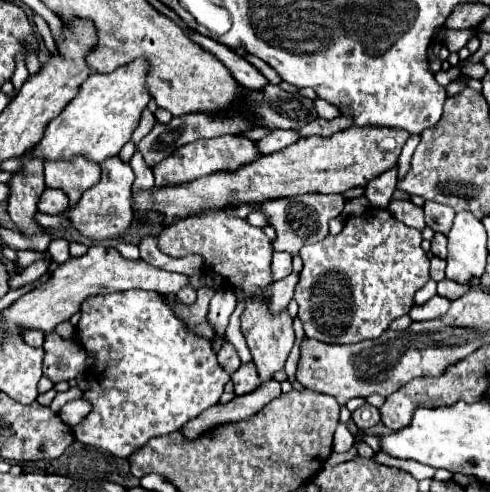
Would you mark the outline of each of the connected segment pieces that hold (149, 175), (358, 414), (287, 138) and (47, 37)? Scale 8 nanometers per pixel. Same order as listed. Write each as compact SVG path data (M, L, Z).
M135 151L135 155L129 161L133 173L135 173L135 181L133 181L133 193L141 193L141 191L153 191L155 187L154 175L151 167L147 167L143 155L139 155L139 151Z
M363 405L363 407L359 407L357 411L353 411L351 417L353 417L353 421L357 423L359 429L373 427L373 425L377 425L377 423L381 421L381 413L379 413L379 409L373 407L373 405Z
M275 129L271 135L267 135L261 141L257 141L257 145L259 145L261 153L267 155L267 153L273 153L273 151L281 151L283 147L289 147L291 143L295 143L297 137L301 137L301 135L295 129L291 129L291 131Z
M35 15L32 21L36 32L41 36L46 48L51 53L56 53L56 44L46 21L39 15Z

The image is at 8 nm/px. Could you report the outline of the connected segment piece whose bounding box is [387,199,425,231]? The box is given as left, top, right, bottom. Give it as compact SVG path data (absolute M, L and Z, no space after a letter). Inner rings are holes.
M393 199L387 207L399 221L403 221L405 225L409 227L415 227L415 229L423 229L425 227L425 221L423 221L423 209L411 201L403 201L403 199Z

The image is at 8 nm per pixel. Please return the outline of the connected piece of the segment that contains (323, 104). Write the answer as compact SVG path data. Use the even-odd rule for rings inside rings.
M315 99L315 109L317 109L319 117L323 117L323 119L333 119L333 117L339 115L339 111L335 111L335 109L333 109L327 101L323 101L323 99Z

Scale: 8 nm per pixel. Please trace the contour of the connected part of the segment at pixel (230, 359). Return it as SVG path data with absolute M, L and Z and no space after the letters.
M225 341L225 343L223 343L223 347L221 347L221 349L219 349L219 353L217 353L217 359L219 359L221 367L223 367L227 373L233 373L233 371L241 365L239 355L237 355L235 347L233 347L229 341Z

